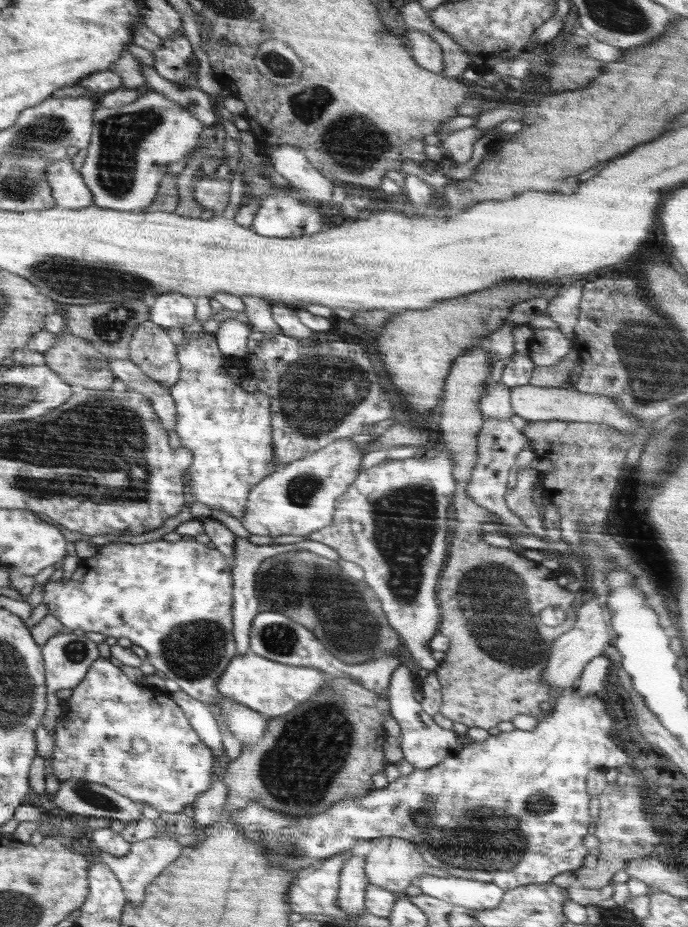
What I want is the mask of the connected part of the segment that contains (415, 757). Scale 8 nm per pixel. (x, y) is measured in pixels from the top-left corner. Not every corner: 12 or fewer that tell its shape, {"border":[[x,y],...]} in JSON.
{"border":[[410,669],[390,678],[390,713],[403,759],[427,769],[466,740],[440,728],[415,699]]}

